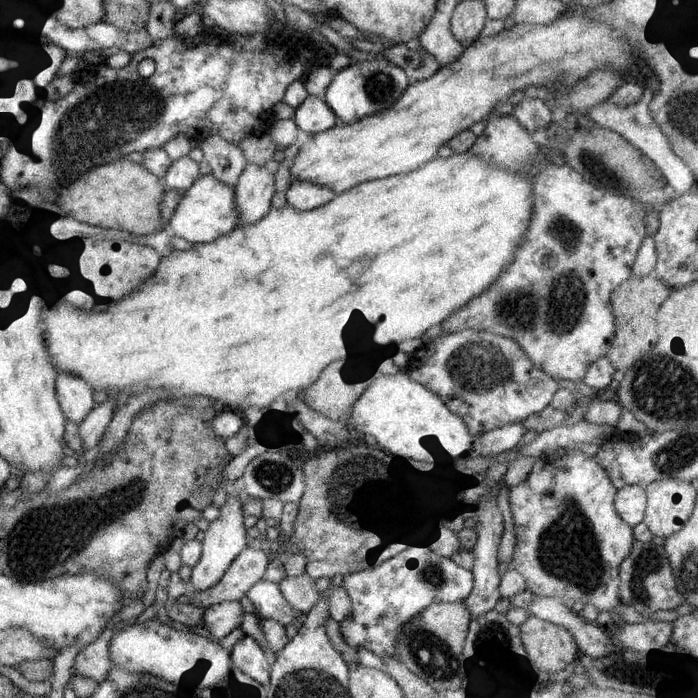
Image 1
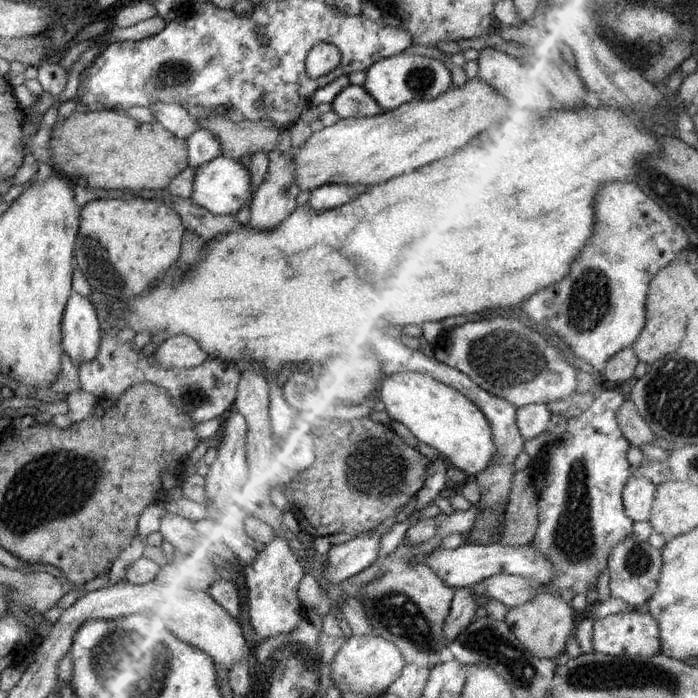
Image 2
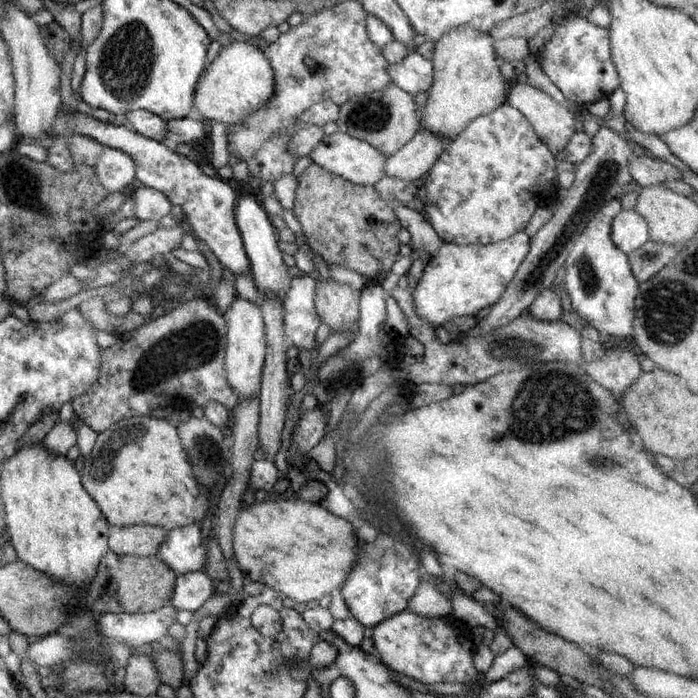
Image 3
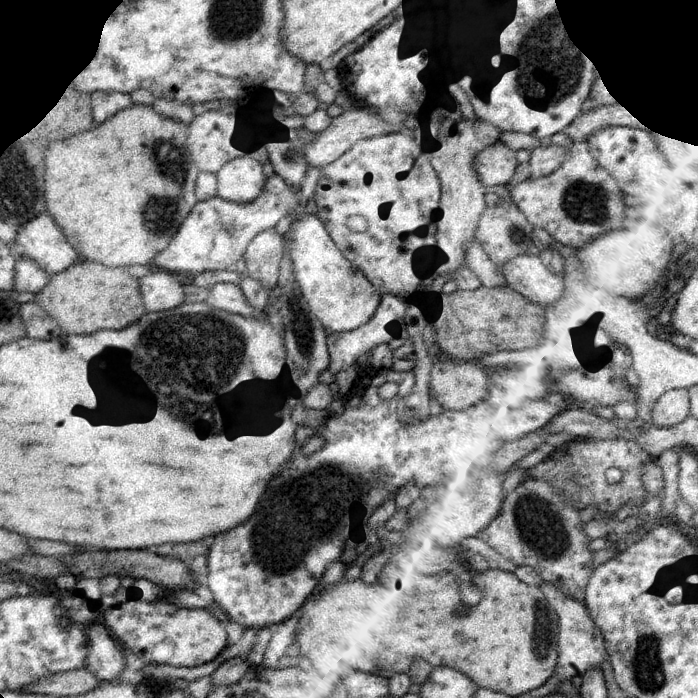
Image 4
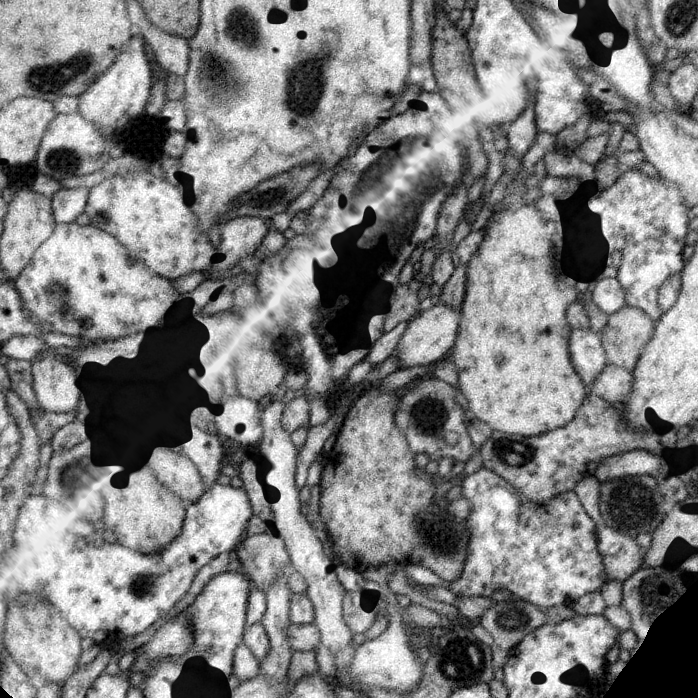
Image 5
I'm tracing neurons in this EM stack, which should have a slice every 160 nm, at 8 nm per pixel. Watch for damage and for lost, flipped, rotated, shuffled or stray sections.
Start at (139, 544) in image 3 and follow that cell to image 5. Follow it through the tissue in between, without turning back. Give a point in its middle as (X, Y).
(613, 383)

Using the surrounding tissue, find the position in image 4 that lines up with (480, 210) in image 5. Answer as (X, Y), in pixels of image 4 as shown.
(315, 609)

